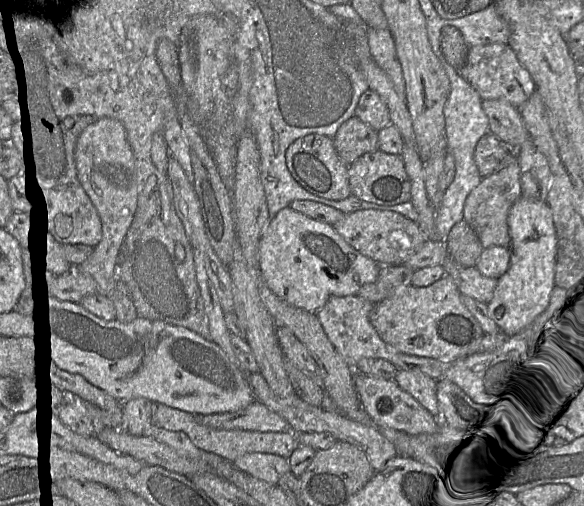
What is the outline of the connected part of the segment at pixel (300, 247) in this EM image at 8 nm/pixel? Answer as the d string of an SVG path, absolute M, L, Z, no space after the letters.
M290 207L270 218L259 242L259 269L265 284L287 304L317 313L331 297L357 295L366 284L377 280L382 266L362 255L338 234L330 224L319 222Z

